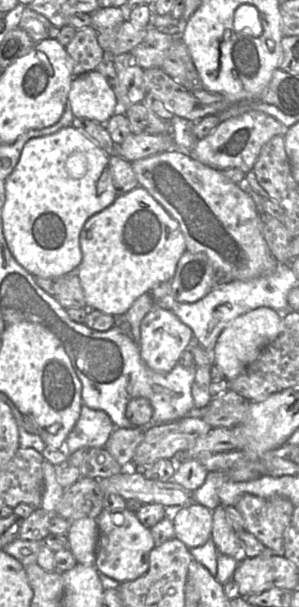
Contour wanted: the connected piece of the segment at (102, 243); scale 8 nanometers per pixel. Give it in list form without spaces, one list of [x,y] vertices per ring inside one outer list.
[[[141,186],[118,195],[106,209],[90,217],[80,232],[82,261],[76,272],[88,310],[98,310],[114,317],[123,317],[134,301],[149,293],[156,285],[170,282],[177,264],[186,250],[184,235],[178,222]]]

